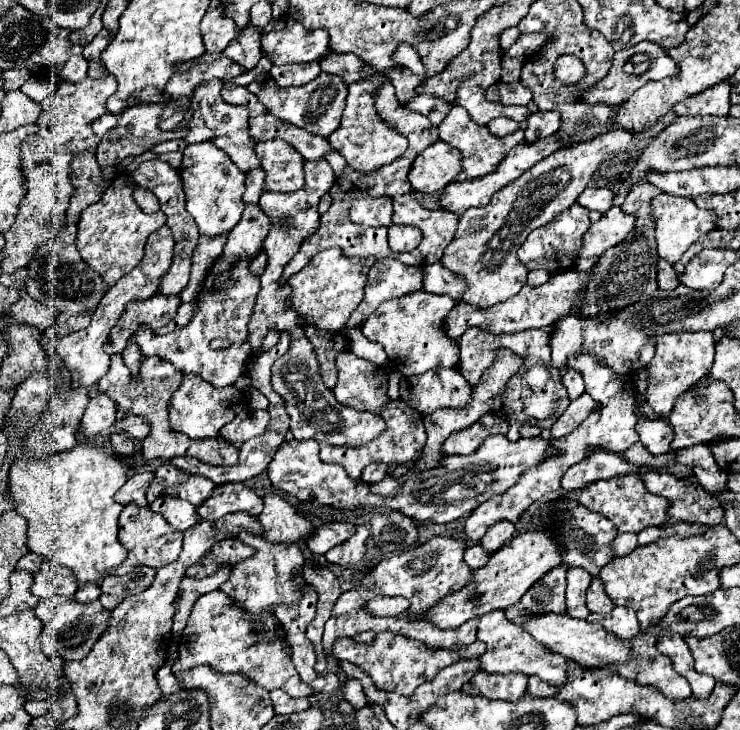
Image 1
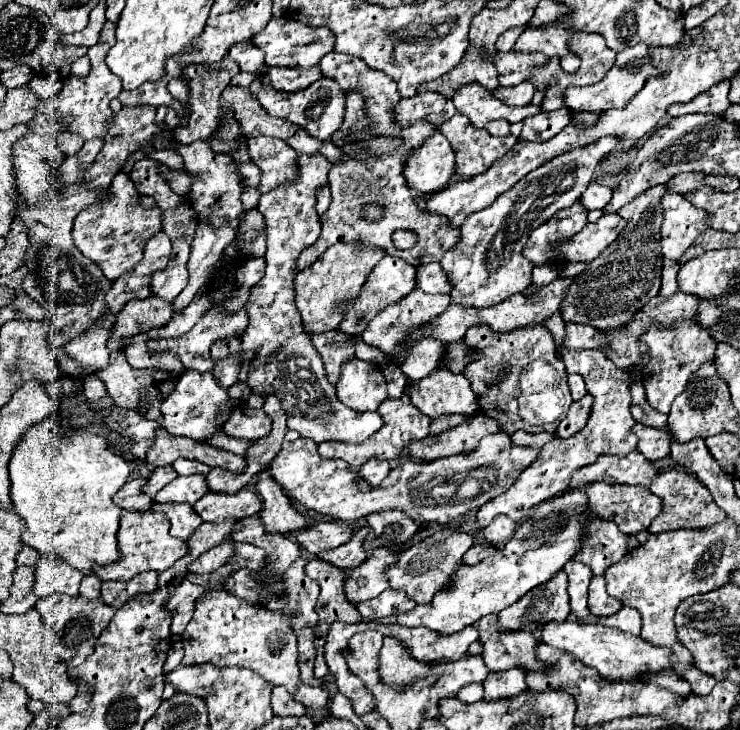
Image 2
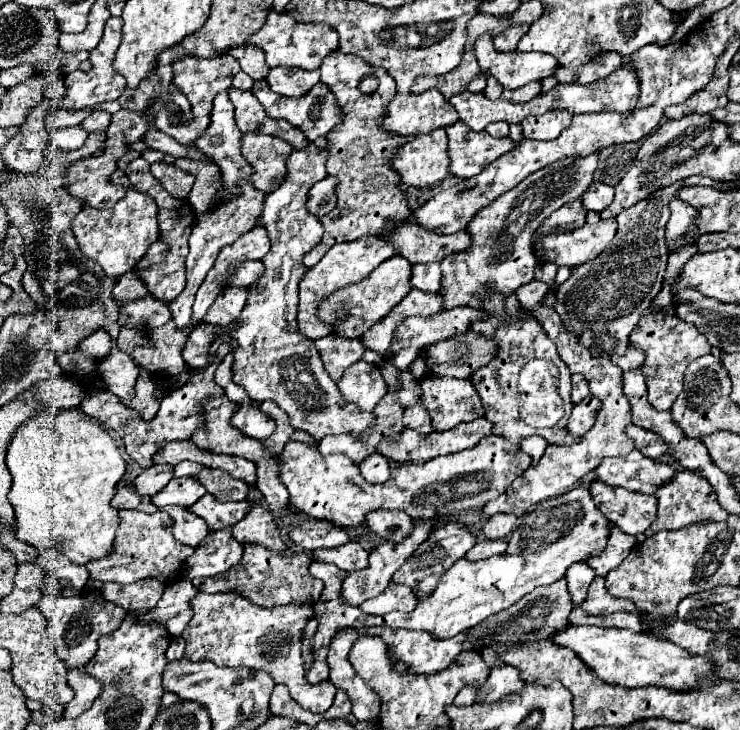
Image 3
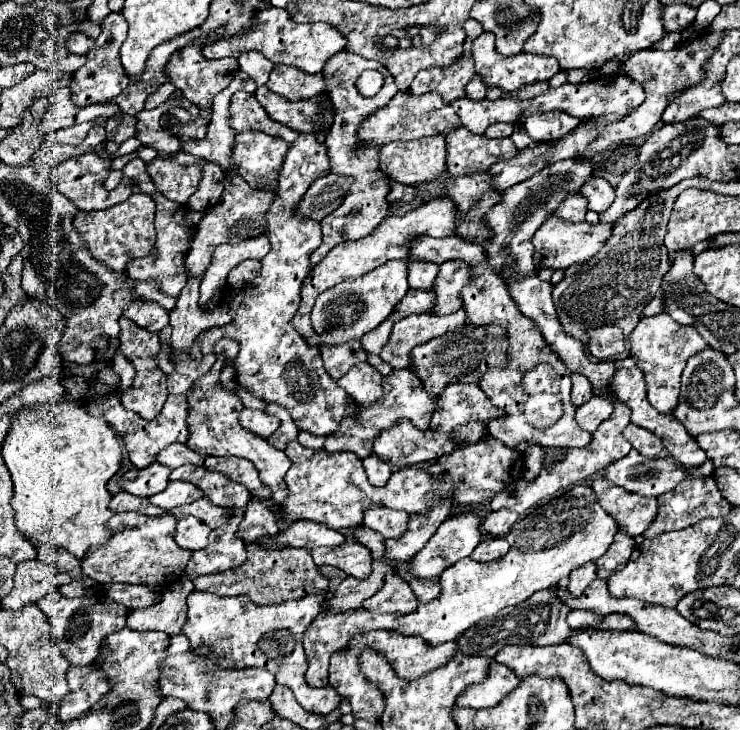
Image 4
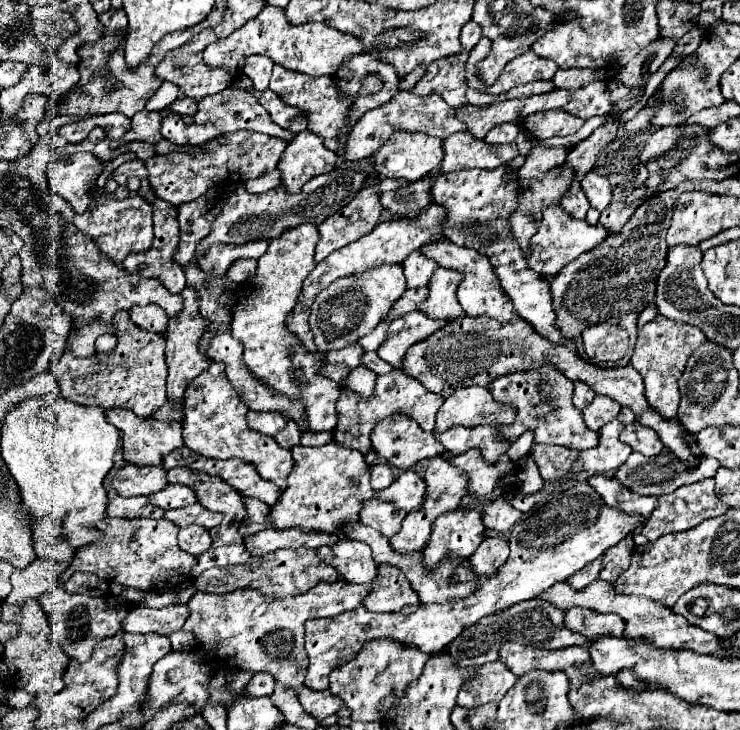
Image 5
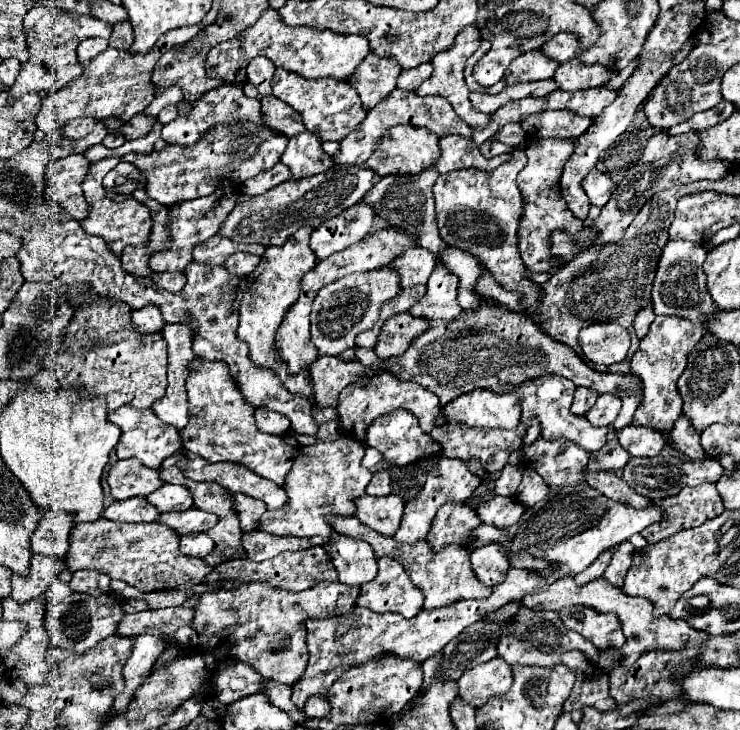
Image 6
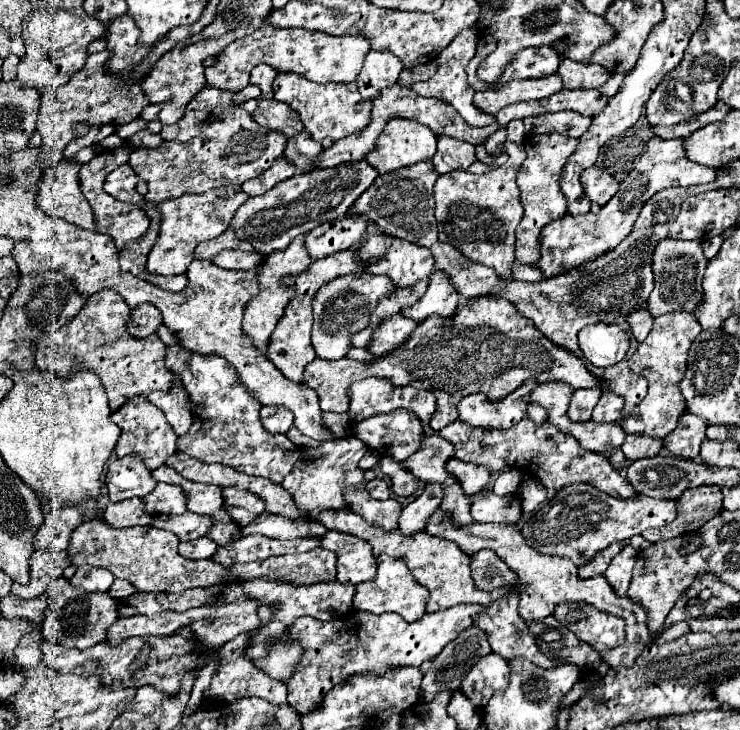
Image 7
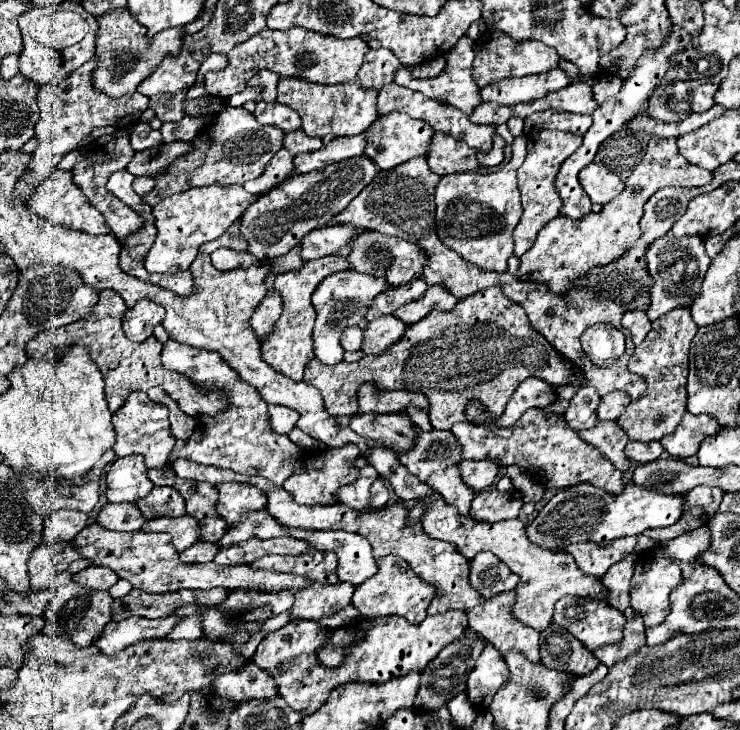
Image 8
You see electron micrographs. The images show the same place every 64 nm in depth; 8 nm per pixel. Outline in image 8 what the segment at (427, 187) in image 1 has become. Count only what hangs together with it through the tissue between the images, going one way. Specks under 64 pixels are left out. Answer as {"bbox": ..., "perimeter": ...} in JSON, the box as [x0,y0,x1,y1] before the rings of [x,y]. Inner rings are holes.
{"bbox":[366,112,434,170],"perimeter":[[[390,112],[382,118],[378,118],[372,128],[368,128],[368,146],[366,146],[366,156],[380,168],[380,170],[390,170],[394,166],[400,166],[416,156],[426,156],[430,152],[430,144],[432,144],[432,134],[434,130],[422,122],[422,120],[414,120],[406,114],[400,112]]]}

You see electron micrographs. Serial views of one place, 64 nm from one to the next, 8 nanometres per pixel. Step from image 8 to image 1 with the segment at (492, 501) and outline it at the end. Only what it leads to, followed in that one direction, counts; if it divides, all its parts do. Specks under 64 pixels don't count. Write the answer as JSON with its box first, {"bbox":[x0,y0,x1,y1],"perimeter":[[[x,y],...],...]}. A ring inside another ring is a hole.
{"bbox":[480,520,514,554],"perimeter":[[[502,520],[486,532],[486,536],[480,540],[480,544],[482,544],[482,548],[486,548],[488,554],[494,554],[494,552],[498,552],[498,548],[502,548],[506,544],[506,540],[512,538],[512,534],[514,534],[514,524]]]}

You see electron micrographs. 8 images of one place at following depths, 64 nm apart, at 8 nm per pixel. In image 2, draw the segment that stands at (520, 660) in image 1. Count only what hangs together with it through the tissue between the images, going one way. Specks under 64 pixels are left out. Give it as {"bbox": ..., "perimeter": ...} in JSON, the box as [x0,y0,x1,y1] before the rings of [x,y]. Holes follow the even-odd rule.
{"bbox":[478,614,550,672],"perimeter":[[[488,614],[478,620],[478,634],[484,646],[484,662],[492,672],[522,668],[532,672],[548,672],[550,666],[536,658],[536,638],[524,630],[498,630],[498,616]]]}

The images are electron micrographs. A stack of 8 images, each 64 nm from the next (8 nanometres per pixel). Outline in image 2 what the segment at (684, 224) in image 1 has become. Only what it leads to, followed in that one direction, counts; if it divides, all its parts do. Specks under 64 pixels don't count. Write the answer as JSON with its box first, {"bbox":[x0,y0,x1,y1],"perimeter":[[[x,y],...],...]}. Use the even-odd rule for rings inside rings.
{"bbox":[662,192,710,260],"perimeter":[[[666,192],[662,196],[662,216],[662,254],[670,260],[678,260],[710,228],[708,212],[692,206],[682,194]]]}

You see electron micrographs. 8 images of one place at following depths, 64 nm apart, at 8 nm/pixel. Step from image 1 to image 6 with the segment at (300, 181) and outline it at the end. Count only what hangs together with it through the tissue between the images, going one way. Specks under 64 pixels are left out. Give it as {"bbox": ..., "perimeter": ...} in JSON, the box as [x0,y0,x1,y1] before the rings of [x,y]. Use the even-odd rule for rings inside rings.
{"bbox":[122,126,288,206],"perimeter":[[[218,126],[208,132],[194,146],[166,146],[160,152],[140,154],[131,152],[122,156],[122,160],[132,162],[146,176],[146,192],[150,198],[172,206],[184,200],[194,200],[200,196],[210,196],[222,182],[242,184],[244,180],[258,176],[260,172],[270,170],[280,162],[280,156],[288,144],[288,138],[272,132],[268,128],[242,128],[238,126]]]}

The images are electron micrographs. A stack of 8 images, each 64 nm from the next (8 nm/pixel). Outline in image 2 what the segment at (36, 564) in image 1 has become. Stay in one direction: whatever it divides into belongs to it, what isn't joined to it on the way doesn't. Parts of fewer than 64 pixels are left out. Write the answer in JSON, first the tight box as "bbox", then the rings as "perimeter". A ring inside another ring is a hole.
{"bbox":[16,546,40,568],"perimeter":[[[24,546],[24,548],[18,552],[18,556],[16,556],[18,566],[30,566],[30,568],[34,568],[38,560],[40,560],[40,554],[38,554],[34,548],[30,548],[30,546]]]}

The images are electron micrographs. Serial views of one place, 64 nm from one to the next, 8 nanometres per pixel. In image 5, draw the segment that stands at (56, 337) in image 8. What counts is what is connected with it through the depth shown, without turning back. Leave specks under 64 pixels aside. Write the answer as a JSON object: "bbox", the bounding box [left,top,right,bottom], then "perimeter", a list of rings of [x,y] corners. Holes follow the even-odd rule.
{"bbox":[52,312,166,418],"perimeter":[[[118,312],[114,316],[114,326],[116,326],[117,346],[114,352],[102,356],[96,354],[90,360],[78,360],[64,352],[52,366],[52,374],[58,380],[62,388],[62,396],[66,400],[84,404],[84,406],[102,406],[102,408],[126,408],[132,410],[140,418],[150,418],[156,408],[162,408],[164,404],[164,394],[166,394],[166,360],[164,360],[164,336],[158,333],[142,332],[138,328],[128,312]]]}

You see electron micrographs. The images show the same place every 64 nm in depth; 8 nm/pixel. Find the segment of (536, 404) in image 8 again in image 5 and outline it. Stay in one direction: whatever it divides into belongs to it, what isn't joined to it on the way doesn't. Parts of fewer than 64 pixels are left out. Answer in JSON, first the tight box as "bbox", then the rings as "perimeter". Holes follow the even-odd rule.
{"bbox":[436,386,514,432],"perimeter":[[[480,386],[454,388],[436,414],[436,432],[452,426],[480,426],[480,424],[510,424],[514,408],[494,402],[490,392]]]}

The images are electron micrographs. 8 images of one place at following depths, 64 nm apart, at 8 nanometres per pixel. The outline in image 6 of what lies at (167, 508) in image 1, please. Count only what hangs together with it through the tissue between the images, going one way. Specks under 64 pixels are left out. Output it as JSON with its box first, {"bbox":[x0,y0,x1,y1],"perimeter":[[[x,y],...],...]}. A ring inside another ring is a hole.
{"bbox":[180,532,214,558],"perimeter":[[[196,532],[196,534],[184,534],[180,536],[180,550],[186,556],[196,556],[202,558],[214,548],[214,542],[206,532]]]}

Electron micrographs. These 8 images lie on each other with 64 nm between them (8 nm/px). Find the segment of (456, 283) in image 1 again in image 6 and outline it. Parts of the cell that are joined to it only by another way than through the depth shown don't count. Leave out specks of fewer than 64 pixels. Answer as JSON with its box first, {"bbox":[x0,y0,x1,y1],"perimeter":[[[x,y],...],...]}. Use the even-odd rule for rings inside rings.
{"bbox":[390,246,436,288],"perimeter":[[[416,246],[392,260],[390,268],[394,268],[400,274],[402,288],[414,288],[418,284],[428,282],[432,270],[436,268],[436,256],[430,250]]]}

